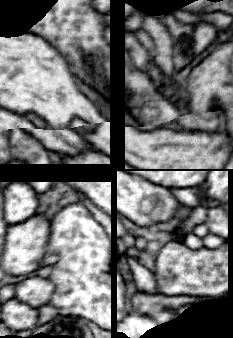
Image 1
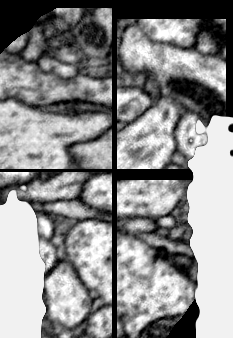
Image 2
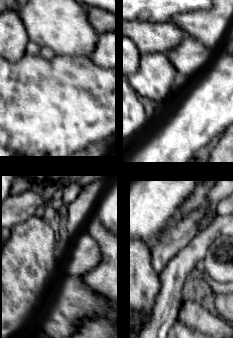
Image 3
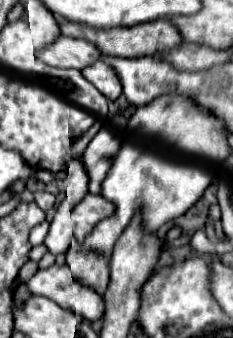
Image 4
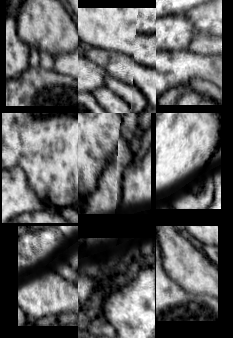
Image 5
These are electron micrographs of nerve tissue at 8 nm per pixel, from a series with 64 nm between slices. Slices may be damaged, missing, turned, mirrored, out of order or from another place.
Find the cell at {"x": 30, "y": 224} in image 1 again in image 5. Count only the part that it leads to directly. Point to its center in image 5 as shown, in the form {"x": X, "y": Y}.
{"x": 44, "y": 23}

